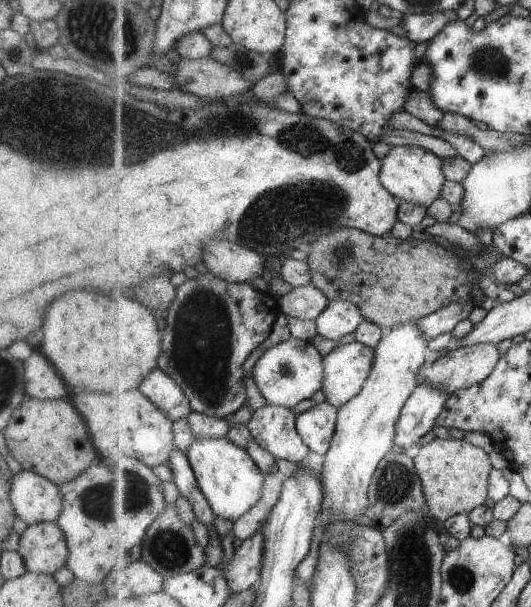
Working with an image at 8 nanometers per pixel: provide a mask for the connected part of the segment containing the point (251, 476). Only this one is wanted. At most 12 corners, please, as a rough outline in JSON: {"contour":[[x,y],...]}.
{"contour":[[226,438],[186,454],[215,514],[233,523],[263,496],[265,473]]}

